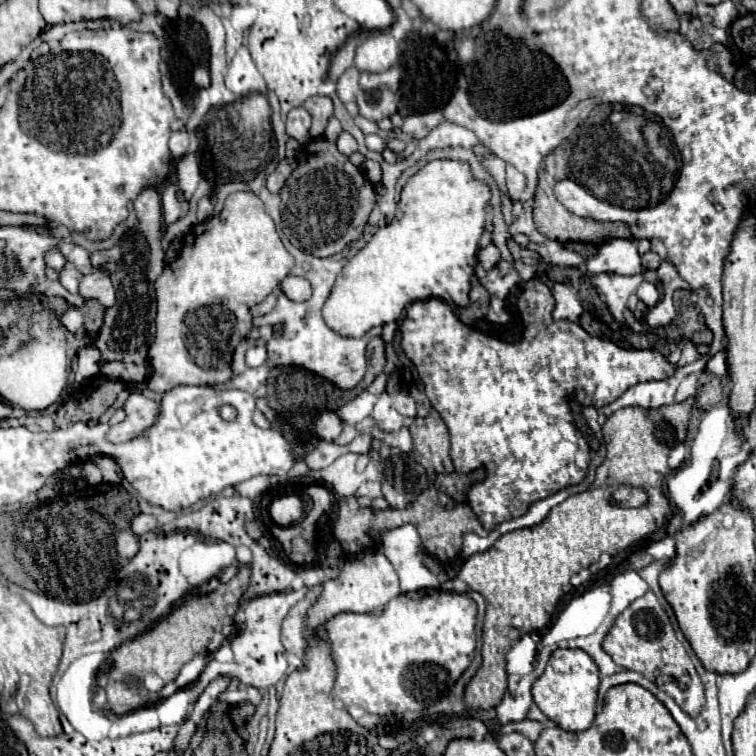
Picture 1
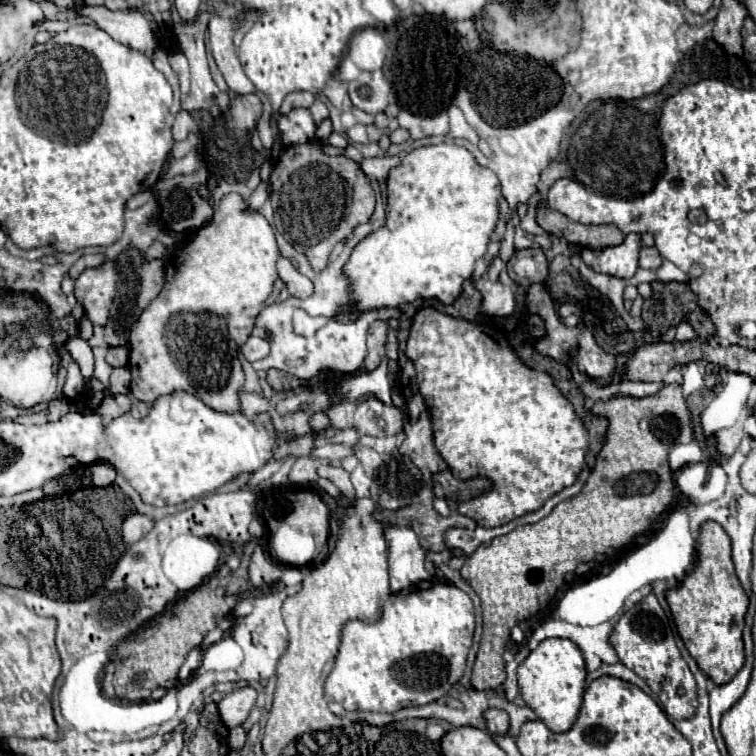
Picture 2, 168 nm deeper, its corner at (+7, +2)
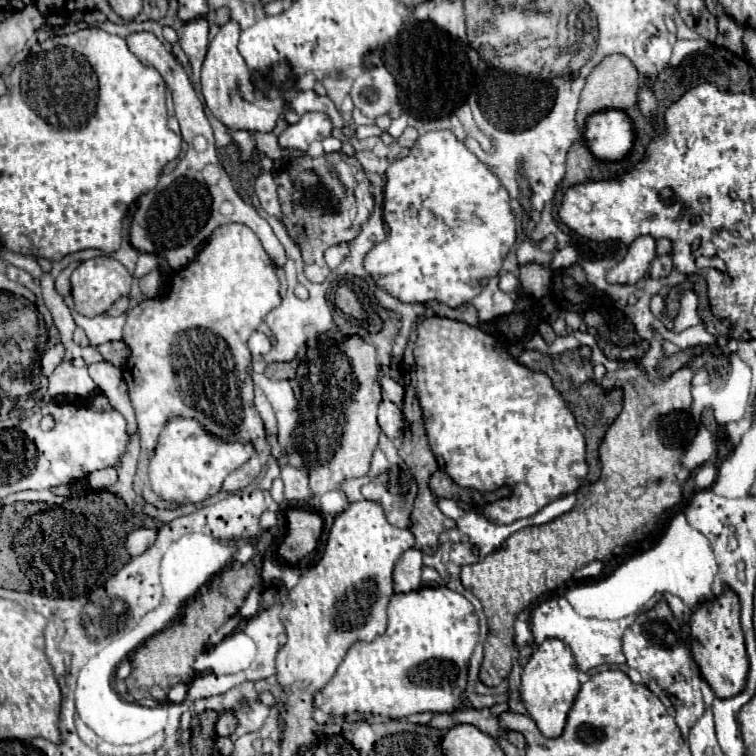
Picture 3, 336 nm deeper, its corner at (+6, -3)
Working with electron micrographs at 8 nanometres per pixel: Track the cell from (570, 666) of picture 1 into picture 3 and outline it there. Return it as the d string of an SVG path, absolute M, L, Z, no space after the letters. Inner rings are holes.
M556 638L544 640L522 670L520 698L530 718L536 722L536 726L546 738L558 738L564 732L566 718L576 700L578 690L580 690L578 666L576 666L576 660L570 648Z

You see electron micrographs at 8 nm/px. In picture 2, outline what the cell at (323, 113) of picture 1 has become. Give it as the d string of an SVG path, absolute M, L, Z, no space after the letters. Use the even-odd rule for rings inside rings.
M293 91L293 95L287 95L283 99L283 105L281 105L281 111L279 115L287 115L291 109L295 107L311 107L311 103L315 101L315 95L313 93L307 93L307 91Z

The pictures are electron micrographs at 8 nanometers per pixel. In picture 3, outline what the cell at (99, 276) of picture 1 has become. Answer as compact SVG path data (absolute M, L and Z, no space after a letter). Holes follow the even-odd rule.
M108 256L86 260L72 272L72 296L76 304L74 310L88 318L104 314L120 296L126 296L130 292L130 284L132 284L132 274L118 260Z

